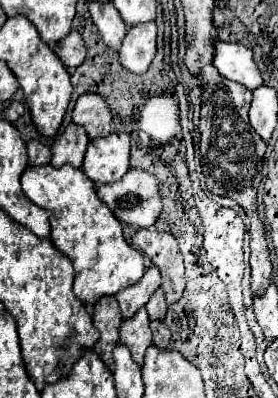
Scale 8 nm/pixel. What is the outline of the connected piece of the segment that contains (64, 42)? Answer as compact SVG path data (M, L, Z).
M71 31L57 45L51 45L51 51L61 59L65 67L79 67L85 61L85 43L77 31Z

